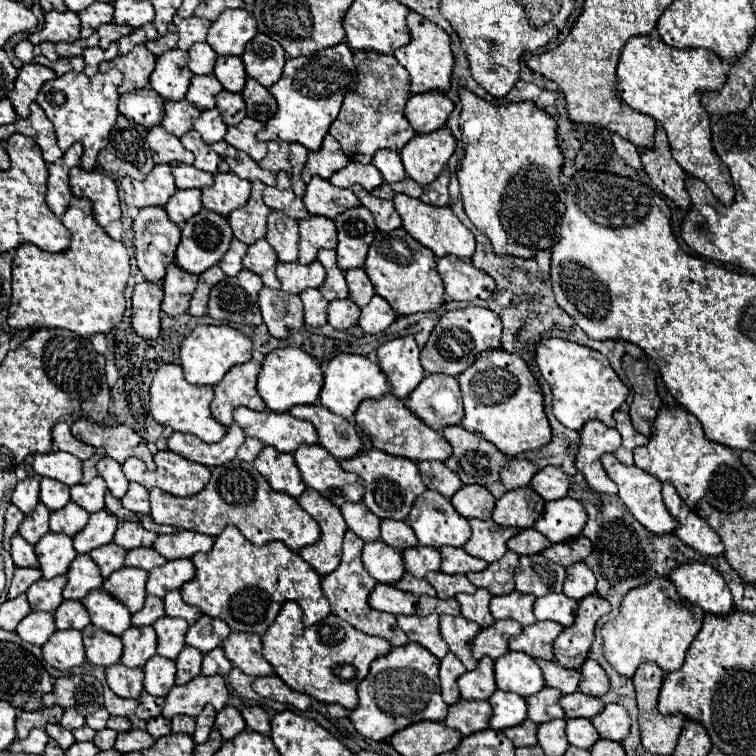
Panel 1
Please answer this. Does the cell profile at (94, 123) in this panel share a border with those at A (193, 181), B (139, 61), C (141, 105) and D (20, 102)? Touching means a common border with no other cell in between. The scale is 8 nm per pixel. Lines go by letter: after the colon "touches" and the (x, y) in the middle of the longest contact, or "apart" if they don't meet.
A: apart
B: touches (121, 75)
C: touches (117, 105)
D: touches (43, 83)

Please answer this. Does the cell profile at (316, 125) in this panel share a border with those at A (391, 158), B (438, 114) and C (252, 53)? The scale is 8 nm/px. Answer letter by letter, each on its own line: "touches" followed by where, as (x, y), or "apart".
A: apart
B: apart
C: touches (281, 74)

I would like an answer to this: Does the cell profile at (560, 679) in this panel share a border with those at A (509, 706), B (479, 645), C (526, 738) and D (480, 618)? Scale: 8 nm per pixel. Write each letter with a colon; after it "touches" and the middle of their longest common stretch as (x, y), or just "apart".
A: apart
B: apart
C: apart
D: apart

